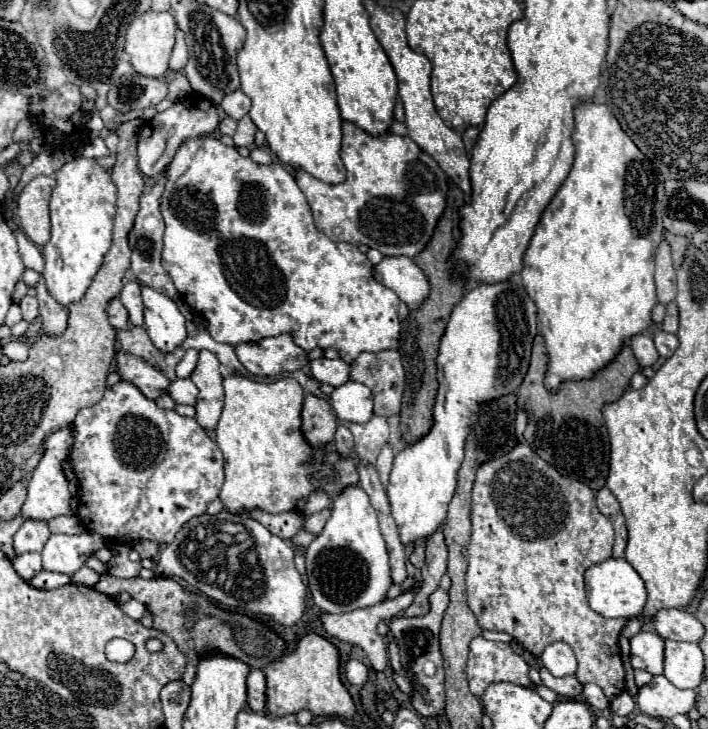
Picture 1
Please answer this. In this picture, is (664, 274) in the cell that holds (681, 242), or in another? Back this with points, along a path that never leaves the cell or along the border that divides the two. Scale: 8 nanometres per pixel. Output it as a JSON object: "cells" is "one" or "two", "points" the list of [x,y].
{"cells":"two","points":[[663,239],[666,240],[666,242],[669,242],[673,260],[673,267],[676,270]]}

